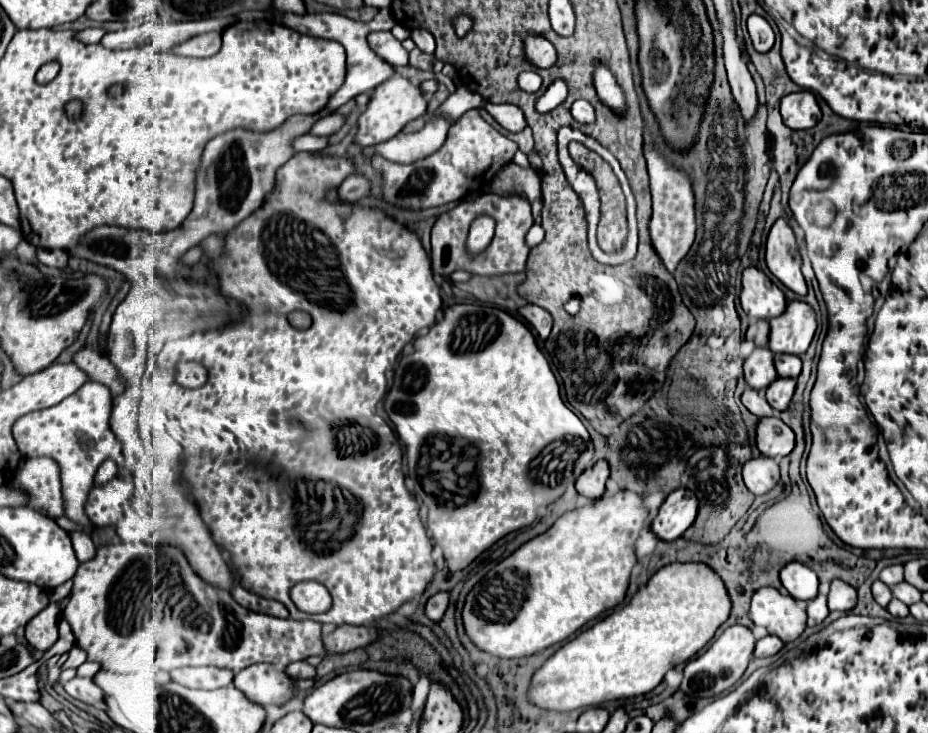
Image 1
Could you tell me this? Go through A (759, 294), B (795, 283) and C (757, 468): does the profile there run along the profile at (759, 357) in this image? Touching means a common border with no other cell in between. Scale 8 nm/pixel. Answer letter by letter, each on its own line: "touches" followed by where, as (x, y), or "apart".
A: apart
B: apart
C: apart

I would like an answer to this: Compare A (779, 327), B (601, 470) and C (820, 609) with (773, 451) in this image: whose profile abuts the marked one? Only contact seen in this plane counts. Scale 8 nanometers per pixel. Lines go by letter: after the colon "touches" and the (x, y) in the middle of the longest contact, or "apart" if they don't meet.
A: apart
B: apart
C: apart

